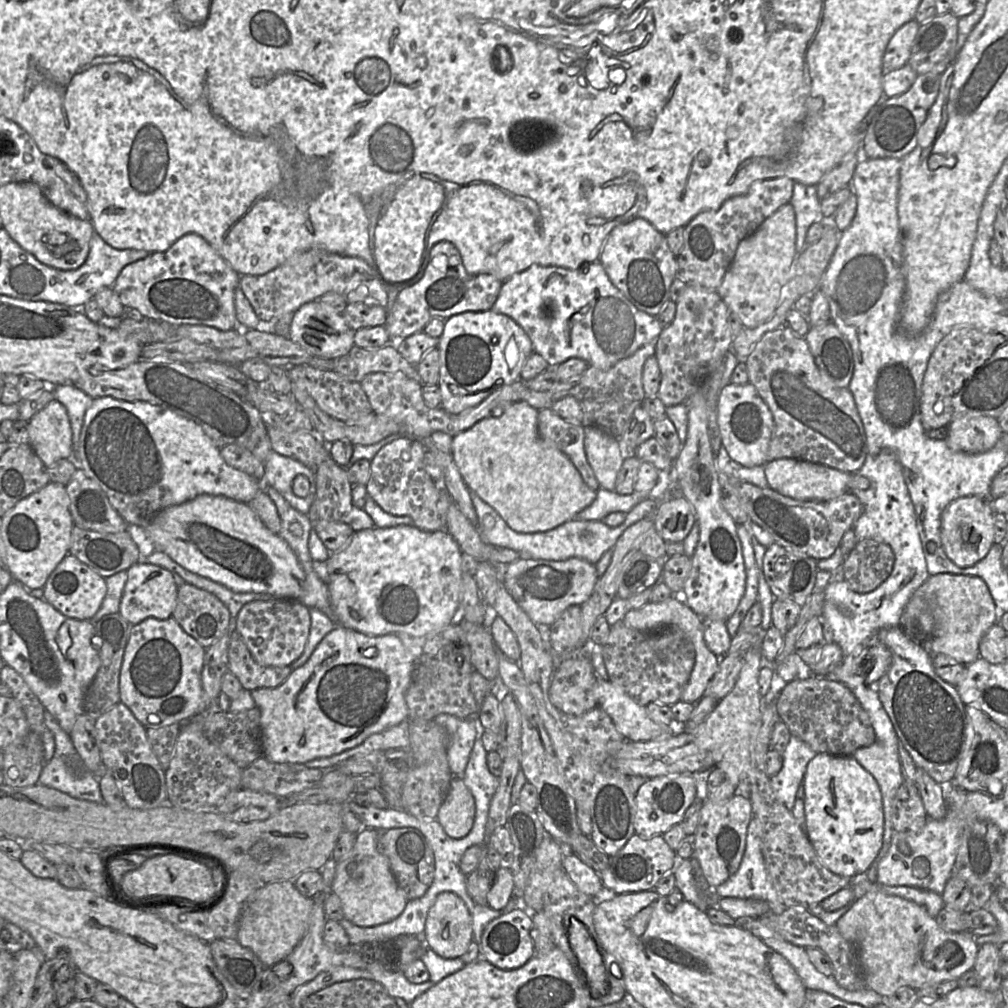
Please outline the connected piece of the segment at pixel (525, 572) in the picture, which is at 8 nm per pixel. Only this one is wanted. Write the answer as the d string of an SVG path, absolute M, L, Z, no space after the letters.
M576 557L564 561L519 558L503 569L506 590L542 629L549 628L569 606L587 601L598 578L595 565Z

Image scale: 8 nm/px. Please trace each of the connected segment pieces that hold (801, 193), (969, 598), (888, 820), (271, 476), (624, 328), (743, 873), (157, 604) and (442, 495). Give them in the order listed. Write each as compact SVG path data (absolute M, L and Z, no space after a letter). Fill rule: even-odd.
M794 182L790 202L795 211L796 241L795 249L800 253L805 245L809 227L821 216L821 200L817 196L817 188Z
M938 573L927 580L912 594L904 607L909 615L931 614L934 622L933 636L929 641L919 643L930 655L947 655L968 665L979 657L979 645L987 630L999 620L998 612L985 581L978 576Z
M848 682L844 684L852 691L852 693L860 702L863 709L869 715L871 724L875 732L874 743L870 746L857 749L852 754L852 757L855 758L859 762L859 764L874 777L880 788L883 801L884 834L882 847L879 850L871 866L867 869L865 873L863 873L863 878L867 878L867 880L871 882L876 882L878 863L887 853L894 832L892 825L892 815L894 811L896 792L900 785L903 783L898 754L898 737L884 707L882 706L878 693L875 689L872 689L872 686L867 686L864 684L864 682Z
M271 451L264 462L263 485L276 489L289 504L303 514L308 514L314 501L315 476L314 471L301 462ZM302 474L310 482L309 494L302 498L293 493L292 482L295 476Z
M598 260L581 269L532 265L503 281L491 310L509 316L521 326L533 344L534 353L542 356L549 366L557 366L569 358L581 358L589 366L608 369L643 345L655 342L663 330L656 316L637 309L611 282Z
M752 818L746 834L745 851L738 870L713 890L719 898L759 899L769 904L768 914L780 915L786 906L780 900L767 874L761 851L762 826Z
M137 561L127 569L127 581L120 602L119 613L131 625L148 617L167 619L172 617L177 602L178 586L173 573L161 566Z
M397 436L370 460L370 474L365 487L368 496L385 512L410 516L413 525L424 531L445 530L446 513L452 498L425 471L423 459L426 451L424 440Z

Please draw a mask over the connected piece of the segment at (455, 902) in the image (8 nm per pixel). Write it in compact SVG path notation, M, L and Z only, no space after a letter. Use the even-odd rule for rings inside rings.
M453 892L438 894L429 909L424 943L444 959L459 958L473 941L472 917L464 901Z

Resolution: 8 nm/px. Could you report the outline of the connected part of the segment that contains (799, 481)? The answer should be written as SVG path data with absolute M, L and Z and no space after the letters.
M791 458L767 462L764 465L764 471L771 489L784 496L803 501L826 501L847 493L848 482L852 475L821 464Z

